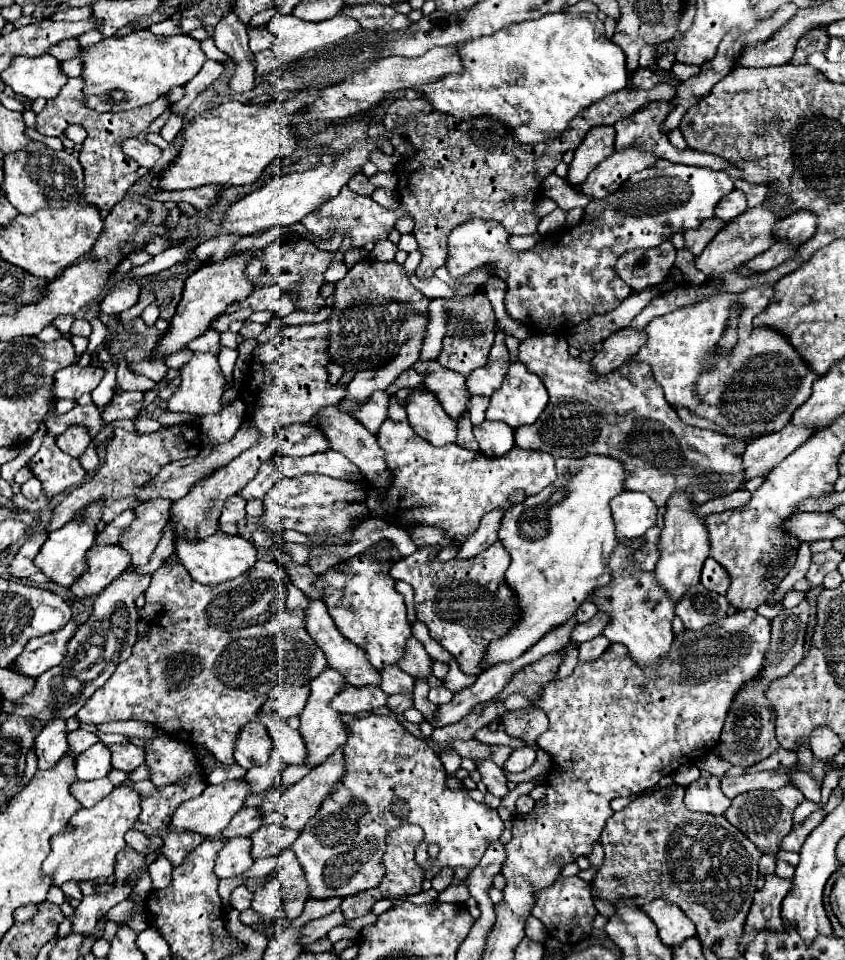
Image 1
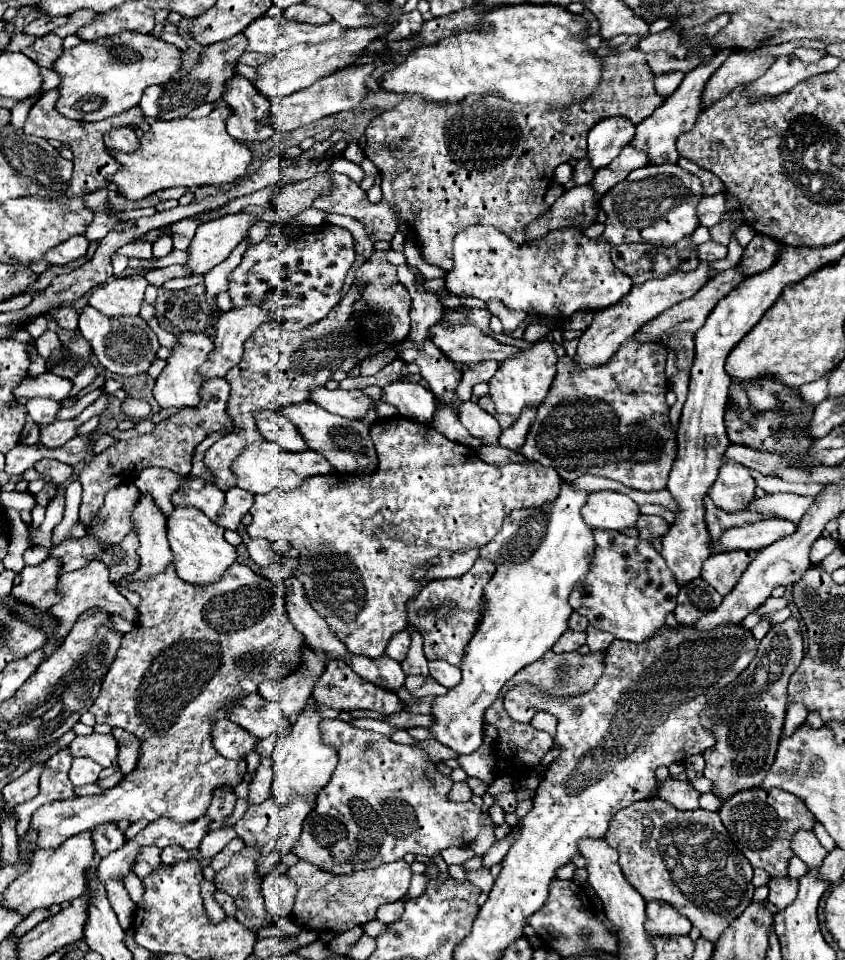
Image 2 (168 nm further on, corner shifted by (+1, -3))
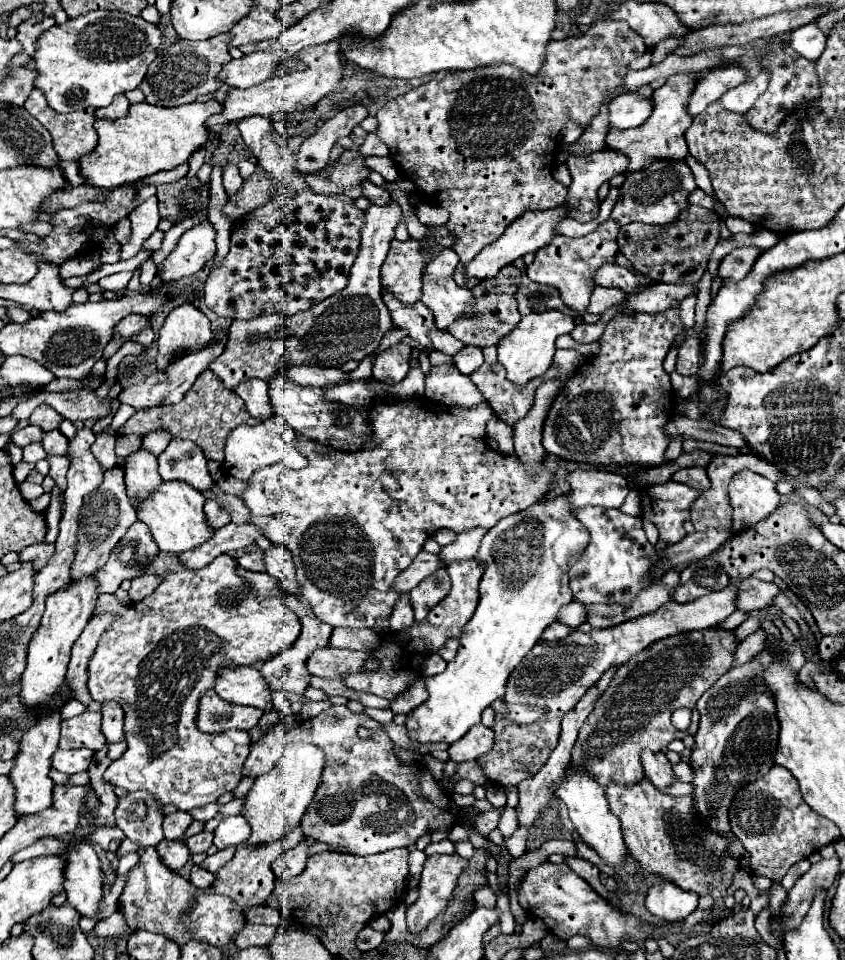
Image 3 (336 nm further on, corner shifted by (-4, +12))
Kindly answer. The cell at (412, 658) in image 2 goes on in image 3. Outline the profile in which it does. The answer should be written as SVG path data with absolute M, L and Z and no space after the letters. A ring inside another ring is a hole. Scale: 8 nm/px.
M439 568L437 574L425 578L417 588L413 588L409 592L409 598L411 598L411 606L415 610L415 620L423 622L427 618L429 610L447 596L449 588L451 588L451 584L449 584L449 576L447 576L445 568Z

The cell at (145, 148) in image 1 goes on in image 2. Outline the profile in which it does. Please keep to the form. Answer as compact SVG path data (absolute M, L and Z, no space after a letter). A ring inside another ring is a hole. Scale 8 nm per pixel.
M118 127L116 131L108 131L104 135L104 143L106 147L112 147L124 153L132 153L138 149L138 137L134 133L134 127Z

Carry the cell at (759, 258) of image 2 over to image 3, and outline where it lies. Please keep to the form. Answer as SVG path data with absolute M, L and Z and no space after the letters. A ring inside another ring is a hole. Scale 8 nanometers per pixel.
M745 246L745 248L737 248L731 254L727 254L721 260L719 266L719 276L723 280L741 280L747 276L747 272L753 268L755 260L759 258L761 250L757 246Z

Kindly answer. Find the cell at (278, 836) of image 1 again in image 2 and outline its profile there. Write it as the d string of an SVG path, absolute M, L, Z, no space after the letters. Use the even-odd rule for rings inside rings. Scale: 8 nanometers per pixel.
M244 847L232 855L228 867L224 867L224 871L218 871L214 877L214 887L226 891L234 899L234 917L254 933L258 933L262 927L272 925L272 919L268 919L260 895L262 881L256 877L258 855L258 849Z

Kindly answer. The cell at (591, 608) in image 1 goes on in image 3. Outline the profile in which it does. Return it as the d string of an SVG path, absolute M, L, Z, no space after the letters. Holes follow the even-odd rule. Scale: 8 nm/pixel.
M577 600L569 602L565 608L561 608L559 620L561 620L563 624L573 626L573 628L577 628L577 626L583 624L583 622L587 622L587 608L585 608L585 604L581 604L581 602L577 602Z

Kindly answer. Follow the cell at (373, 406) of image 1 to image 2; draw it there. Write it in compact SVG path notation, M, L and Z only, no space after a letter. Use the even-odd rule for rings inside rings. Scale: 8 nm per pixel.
M316 387L316 391L312 391L312 401L324 407L326 411L336 413L340 417L348 417L348 419L364 417L372 405L372 399L366 397L358 389L356 391L342 391L342 389L328 391L326 387Z

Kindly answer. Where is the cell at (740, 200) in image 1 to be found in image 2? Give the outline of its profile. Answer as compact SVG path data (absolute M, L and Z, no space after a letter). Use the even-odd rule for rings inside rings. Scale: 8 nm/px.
M718 193L714 197L704 197L698 203L698 219L700 219L700 225L712 227L712 225L720 223L722 215L724 215L724 195L722 193Z

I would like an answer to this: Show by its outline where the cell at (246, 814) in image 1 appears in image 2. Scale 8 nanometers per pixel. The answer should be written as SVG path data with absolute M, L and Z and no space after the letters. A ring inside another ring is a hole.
M224 827L224 829L216 829L216 831L208 833L208 835L202 839L200 847L198 847L200 859L202 859L202 861L208 861L208 859L214 857L216 853L220 853L220 851L224 849L224 845L226 845L228 841L232 841L234 837L236 837L234 827Z

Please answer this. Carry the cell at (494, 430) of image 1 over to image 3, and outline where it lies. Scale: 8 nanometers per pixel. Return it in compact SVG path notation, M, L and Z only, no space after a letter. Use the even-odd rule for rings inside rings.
M453 364L431 368L429 376L425 376L425 396L433 402L461 408L473 408L485 402L471 378L461 374Z

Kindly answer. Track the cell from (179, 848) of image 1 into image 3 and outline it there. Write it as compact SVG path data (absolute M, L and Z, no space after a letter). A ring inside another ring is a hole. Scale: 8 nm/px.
M163 840L155 848L161 860L165 860L165 864L169 864L169 868L173 870L181 870L181 866L189 860L189 848L181 840Z

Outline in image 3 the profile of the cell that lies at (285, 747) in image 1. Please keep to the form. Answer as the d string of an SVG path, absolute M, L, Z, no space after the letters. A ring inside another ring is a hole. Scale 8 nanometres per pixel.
M227 668L217 678L215 692L231 704L273 708L273 690L255 668Z

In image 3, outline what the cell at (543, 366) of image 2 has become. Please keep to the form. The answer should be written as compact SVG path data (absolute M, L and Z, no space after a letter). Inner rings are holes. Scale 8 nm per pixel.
M557 310L523 316L521 322L517 324L517 328L513 328L497 344L499 362L503 364L503 368L507 372L507 380L513 382L515 386L525 386L533 378L543 376L543 372L549 370L553 354L555 354L555 338L559 334L569 334L573 328L575 328L573 318L563 312L557 312Z

